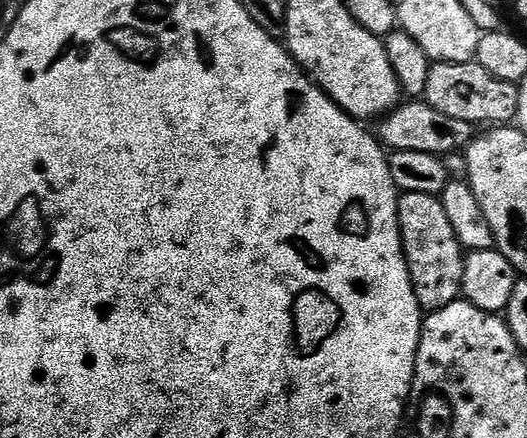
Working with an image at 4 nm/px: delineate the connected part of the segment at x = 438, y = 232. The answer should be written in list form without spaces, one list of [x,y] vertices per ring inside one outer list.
[[[402,193],[398,198],[398,231],[414,295],[423,310],[433,311],[459,300],[464,250],[448,223],[441,200],[432,195]]]

